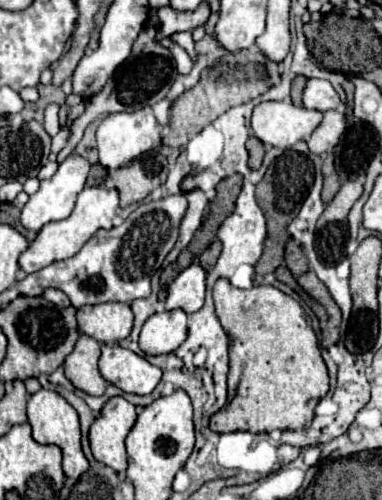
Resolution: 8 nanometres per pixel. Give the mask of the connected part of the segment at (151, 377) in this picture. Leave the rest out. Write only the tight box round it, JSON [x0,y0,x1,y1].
[100,344,162,396]

